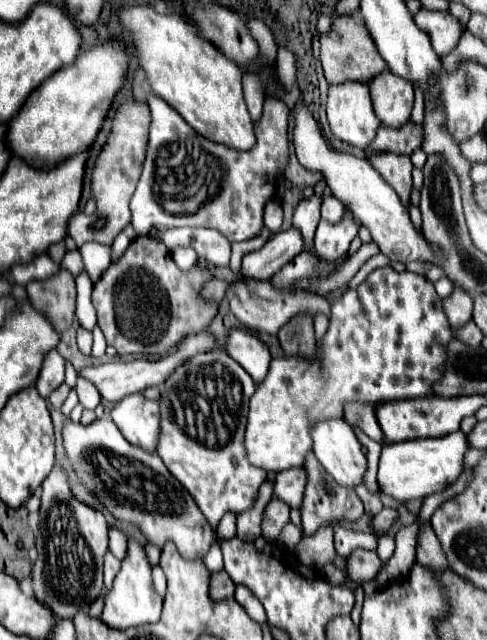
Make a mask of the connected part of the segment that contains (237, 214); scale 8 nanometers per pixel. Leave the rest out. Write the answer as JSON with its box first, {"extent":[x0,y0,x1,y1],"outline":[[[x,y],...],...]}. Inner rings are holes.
{"extent":[131,95,289,241],"outline":[[[149,95],[147,103],[151,107],[151,133],[149,133],[149,149],[143,163],[143,173],[137,185],[137,191],[131,199],[133,213],[133,229],[137,237],[149,235],[151,227],[207,227],[223,233],[229,241],[245,241],[255,237],[263,227],[263,213],[267,201],[277,191],[277,177],[285,171],[289,163],[289,107],[273,95],[267,95],[263,103],[263,115],[259,121],[253,121],[257,143],[249,151],[229,149],[223,143],[213,143],[205,139],[201,133],[193,131],[189,123],[163,99]],[[191,187],[195,187],[191,197],[181,197]]]}

